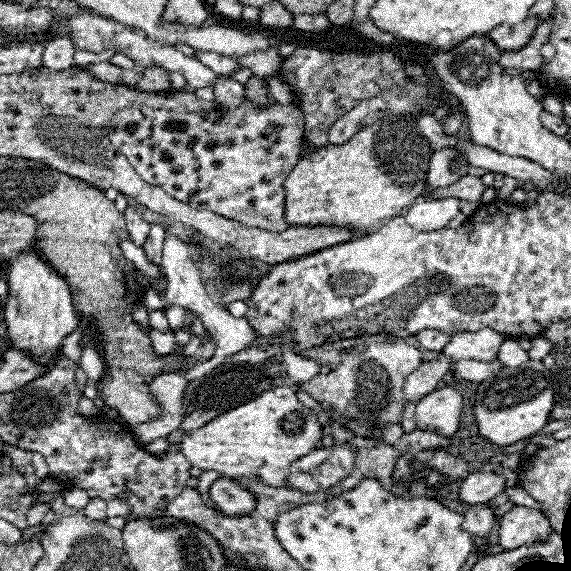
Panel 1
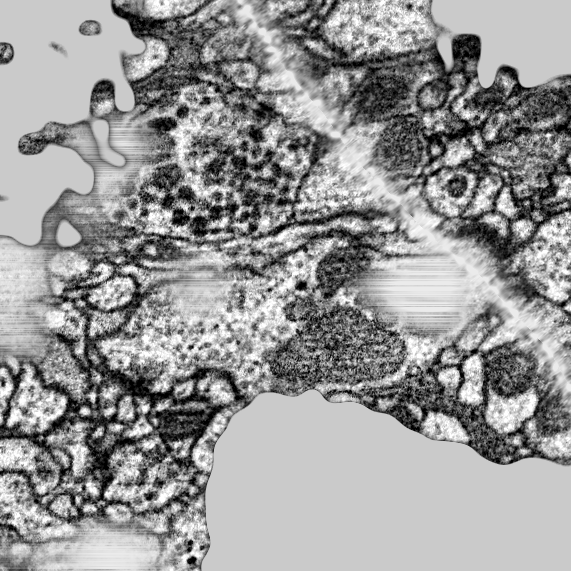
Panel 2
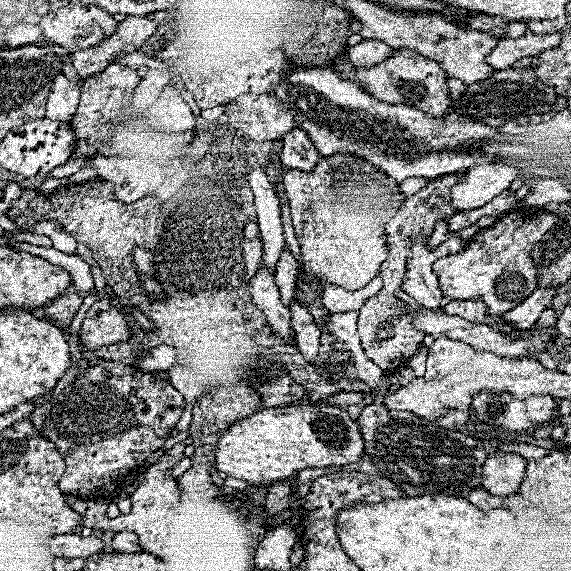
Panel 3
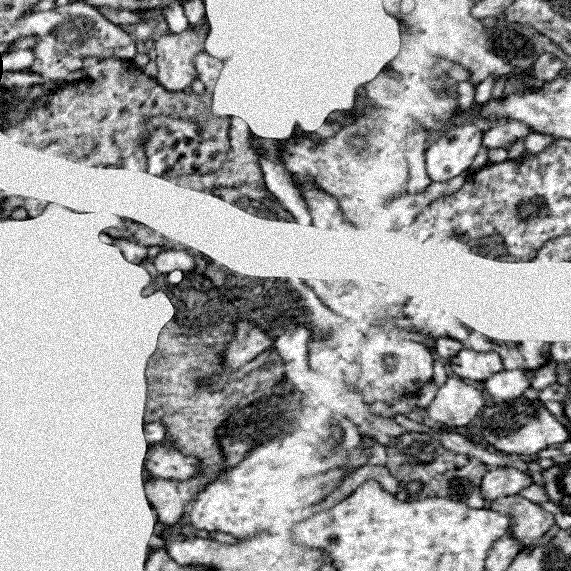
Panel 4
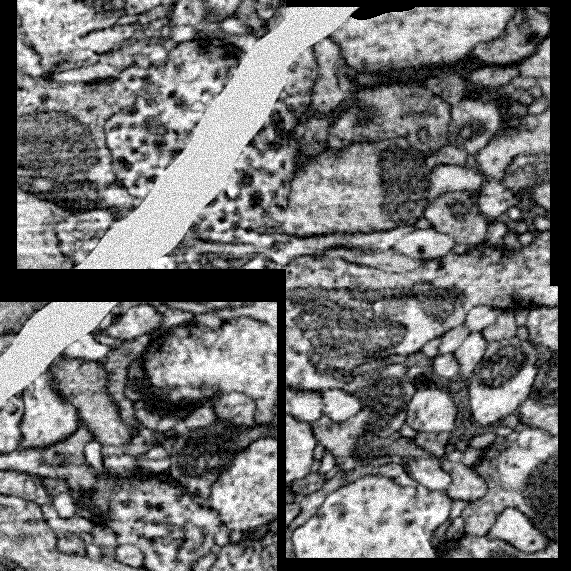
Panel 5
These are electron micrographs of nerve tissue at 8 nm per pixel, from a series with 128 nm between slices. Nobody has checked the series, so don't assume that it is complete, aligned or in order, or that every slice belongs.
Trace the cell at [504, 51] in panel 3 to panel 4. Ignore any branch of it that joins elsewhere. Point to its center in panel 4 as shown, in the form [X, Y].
[496, 4]

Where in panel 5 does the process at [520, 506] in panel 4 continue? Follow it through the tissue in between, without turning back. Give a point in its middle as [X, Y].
[514, 528]

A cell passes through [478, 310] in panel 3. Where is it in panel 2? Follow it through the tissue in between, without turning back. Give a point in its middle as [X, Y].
[472, 394]

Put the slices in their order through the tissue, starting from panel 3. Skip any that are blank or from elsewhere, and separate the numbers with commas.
3, 4, 1, 5, 2

